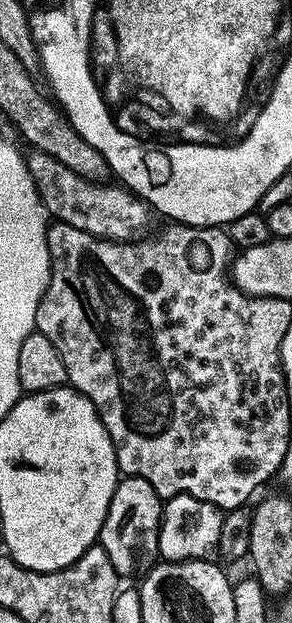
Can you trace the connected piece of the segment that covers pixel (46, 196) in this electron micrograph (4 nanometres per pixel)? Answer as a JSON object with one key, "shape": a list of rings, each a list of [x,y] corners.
{"shape":[[[30,151],[25,156],[25,165],[28,166],[41,200],[45,203],[45,209],[54,221],[75,226],[75,230],[83,230],[104,240],[129,242],[144,233],[141,231],[144,230],[149,216],[151,217],[150,209],[141,197],[128,188],[113,182],[96,184],[87,178],[79,178],[75,170],[67,170],[67,166],[59,162],[59,158],[51,158],[51,154],[46,152]]]}

